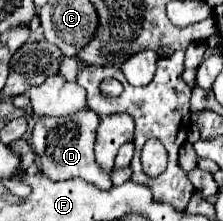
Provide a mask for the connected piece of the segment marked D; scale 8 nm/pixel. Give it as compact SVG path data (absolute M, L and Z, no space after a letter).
M79 111L75 115L65 117L41 117L31 133L31 147L39 157L39 169L43 175L47 175L51 181L63 181L63 179L85 179L87 183L99 187L99 189L111 189L111 177L103 173L93 157L93 141L95 141L95 129L97 129L99 117L95 111Z

